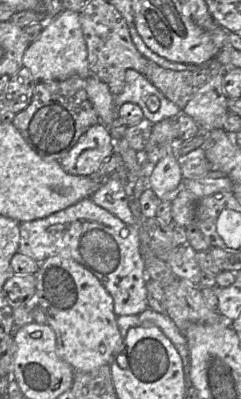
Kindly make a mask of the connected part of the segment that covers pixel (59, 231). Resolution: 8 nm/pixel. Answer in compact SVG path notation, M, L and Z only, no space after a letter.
M90 198L51 214L48 217L21 222L18 252L37 262L48 257L72 259L94 274L114 301L117 316L142 313L148 308L144 262L140 254L139 233Z

